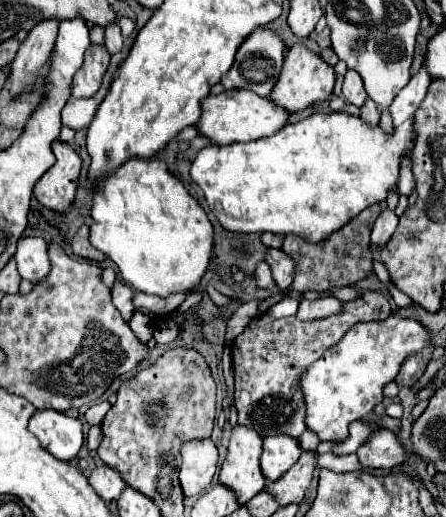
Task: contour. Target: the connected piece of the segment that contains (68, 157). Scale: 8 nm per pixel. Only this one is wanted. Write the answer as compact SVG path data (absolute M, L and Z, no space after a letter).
M60 139L52 143L52 151L56 155L56 163L34 185L34 197L54 211L66 211L74 201L74 179L80 175L82 161L74 147Z

